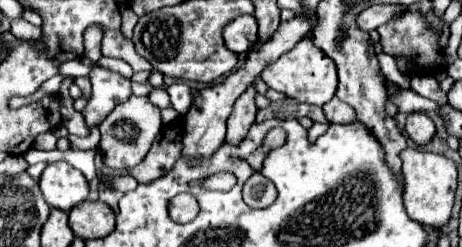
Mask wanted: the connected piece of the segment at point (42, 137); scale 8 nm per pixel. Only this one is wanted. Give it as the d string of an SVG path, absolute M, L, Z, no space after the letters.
M52 131L40 134L34 141L33 147L40 150L54 150L56 149L57 138Z

